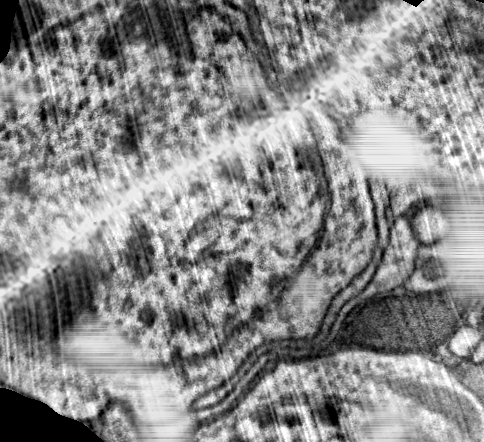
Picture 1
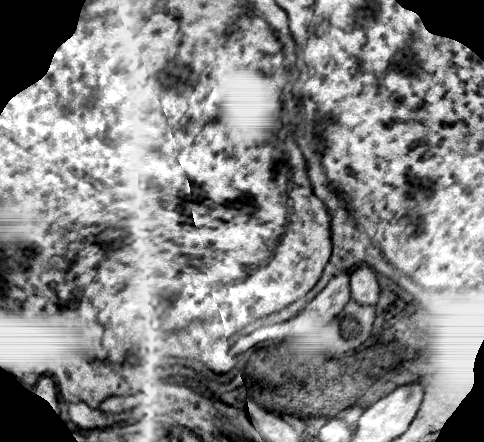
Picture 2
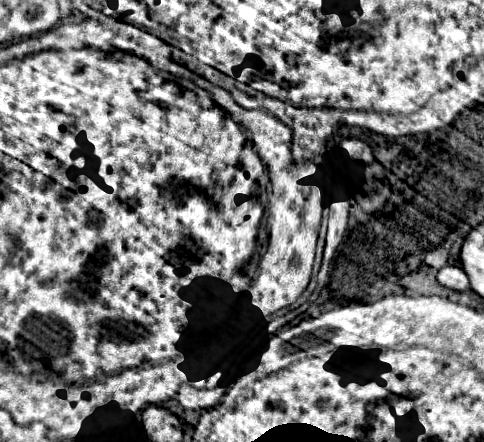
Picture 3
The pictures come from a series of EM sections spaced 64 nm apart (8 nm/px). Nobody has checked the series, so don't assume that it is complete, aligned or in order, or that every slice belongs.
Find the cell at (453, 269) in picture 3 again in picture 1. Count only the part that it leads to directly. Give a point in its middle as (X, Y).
(466, 337)

